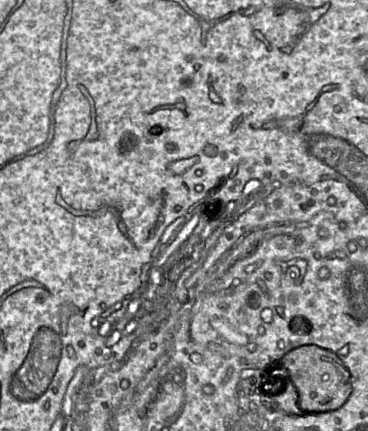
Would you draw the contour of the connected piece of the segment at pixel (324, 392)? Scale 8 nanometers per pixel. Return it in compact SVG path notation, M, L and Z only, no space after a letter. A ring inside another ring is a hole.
M305 345L289 351L277 361L266 380L291 383L298 392L298 404L304 413L333 411L343 406L352 393L349 371L331 351L316 345Z

